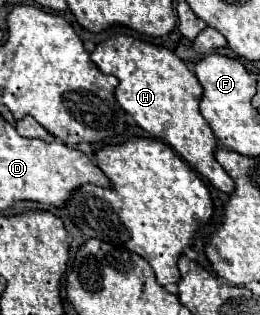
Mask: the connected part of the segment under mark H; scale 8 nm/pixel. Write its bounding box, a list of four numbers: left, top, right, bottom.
[91,34,235,194]

